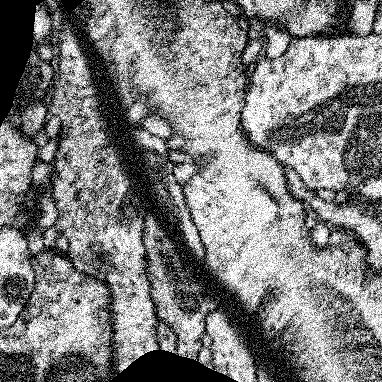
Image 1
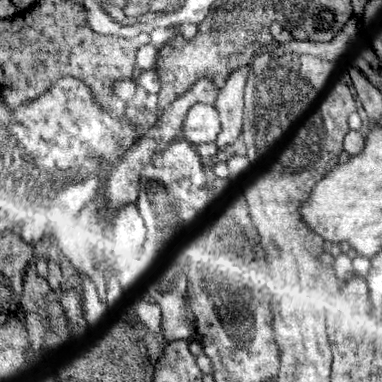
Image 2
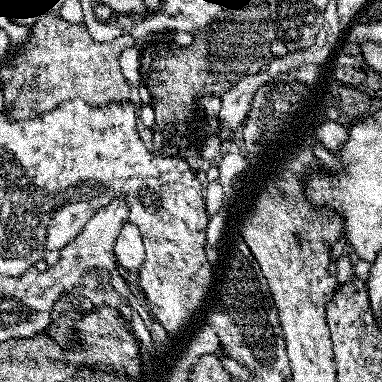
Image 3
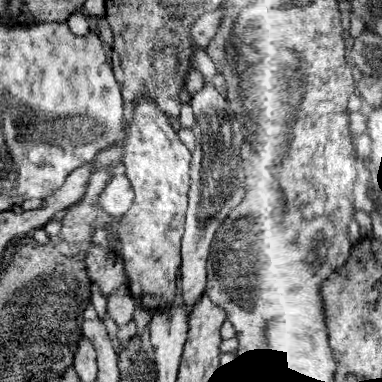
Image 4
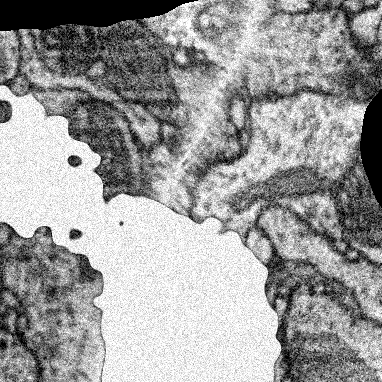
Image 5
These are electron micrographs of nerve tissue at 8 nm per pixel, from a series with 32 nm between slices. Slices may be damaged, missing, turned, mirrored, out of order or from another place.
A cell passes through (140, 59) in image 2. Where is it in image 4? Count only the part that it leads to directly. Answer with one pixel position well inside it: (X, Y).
(94, 5)

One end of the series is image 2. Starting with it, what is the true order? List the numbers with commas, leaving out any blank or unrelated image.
2, 3, 5, 4, 1

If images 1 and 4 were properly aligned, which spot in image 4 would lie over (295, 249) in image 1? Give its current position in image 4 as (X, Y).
(73, 243)

